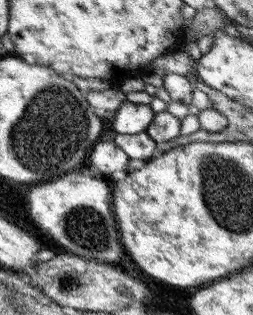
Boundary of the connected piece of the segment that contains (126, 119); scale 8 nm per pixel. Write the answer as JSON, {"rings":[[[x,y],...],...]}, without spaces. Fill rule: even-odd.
{"rings":[[[128,100],[114,110],[112,129],[117,134],[133,134],[146,131],[153,120],[153,112],[148,104],[132,103]]]}

